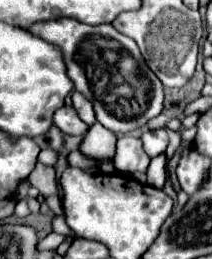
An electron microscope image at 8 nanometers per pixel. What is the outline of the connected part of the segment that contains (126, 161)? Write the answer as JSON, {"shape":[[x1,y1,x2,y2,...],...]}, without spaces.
{"shape":[[121,137,117,143,117,155,115,155,115,169,123,173,145,173,149,167,149,157,143,151,143,143,137,137]]}

